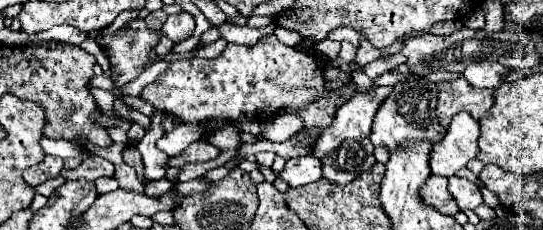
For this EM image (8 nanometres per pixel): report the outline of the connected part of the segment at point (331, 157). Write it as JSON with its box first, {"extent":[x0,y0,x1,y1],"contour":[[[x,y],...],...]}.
{"extent":[314,87,390,185],"contour":[[[376,87],[372,97],[366,97],[362,93],[358,93],[352,101],[348,101],[346,105],[342,105],[336,113],[336,121],[332,123],[332,127],[328,127],[316,147],[314,147],[314,157],[320,159],[322,163],[322,177],[336,183],[336,185],[348,185],[352,183],[360,173],[368,171],[374,167],[376,159],[374,159],[374,145],[370,141],[370,131],[372,131],[372,119],[374,113],[378,111],[380,103],[384,101],[384,97],[390,93],[390,87]]]}

